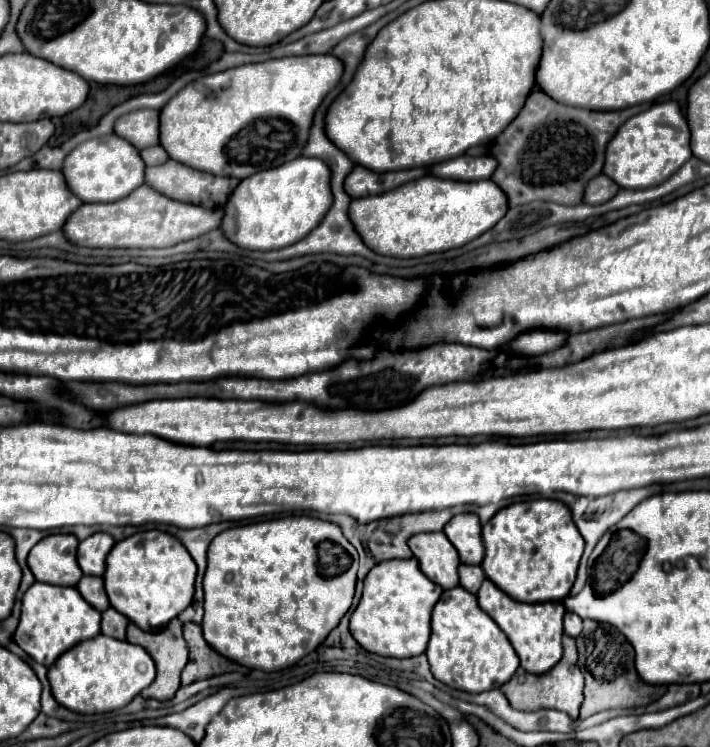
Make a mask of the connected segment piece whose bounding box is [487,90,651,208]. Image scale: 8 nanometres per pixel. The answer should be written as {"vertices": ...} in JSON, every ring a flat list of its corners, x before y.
{"vertices":[[533,90,517,118,487,146,487,154,497,160,497,170,491,180,507,194,511,208,535,200,565,206,581,204,585,184,601,174,607,142,623,122,649,106,651,104,619,112,593,112,559,104,545,92]]}

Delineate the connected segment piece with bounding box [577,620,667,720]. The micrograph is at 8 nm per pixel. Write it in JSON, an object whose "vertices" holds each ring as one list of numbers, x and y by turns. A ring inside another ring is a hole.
{"vertices":[[585,620,583,632,577,636,577,650,579,650,579,668,585,676,585,700,581,706,581,720,593,716,601,710,609,708,635,708,647,706,661,698,667,692,667,686,653,686,639,678,633,658,633,646,629,640,611,624]]}

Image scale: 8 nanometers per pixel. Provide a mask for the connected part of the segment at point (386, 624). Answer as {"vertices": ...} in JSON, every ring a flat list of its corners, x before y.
{"vertices":[[415,558,391,560,373,566,365,578,359,606,351,614,353,638,371,654,391,658,411,658,425,652,429,642,429,618,443,588,435,586,421,570]]}

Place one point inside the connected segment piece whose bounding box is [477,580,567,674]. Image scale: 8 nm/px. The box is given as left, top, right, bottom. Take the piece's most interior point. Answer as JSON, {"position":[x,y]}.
{"position":[534,630]}

